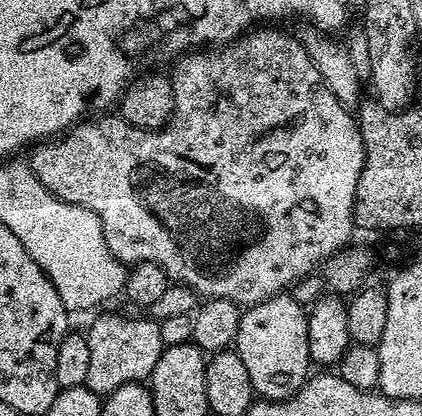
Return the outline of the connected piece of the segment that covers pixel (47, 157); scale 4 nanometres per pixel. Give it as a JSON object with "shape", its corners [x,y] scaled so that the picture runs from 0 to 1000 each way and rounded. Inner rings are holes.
{"shape":[[[600,70],[555,94],[547,103],[517,111],[512,118],[460,118],[422,139],[415,159],[419,163],[405,171],[405,197],[410,204],[410,276],[389,305],[355,310],[348,305],[325,305],[315,296],[306,296],[291,284],[268,272],[249,272],[242,286],[204,284],[199,291],[175,296],[161,315],[152,317],[142,329],[128,332],[123,339],[97,339],[85,346],[66,365],[64,389],[69,404],[83,416],[83,425],[92,425],[97,442],[116,457],[130,474],[140,474],[161,488],[178,493],[197,493],[206,502],[216,502],[216,512],[225,512],[239,526],[244,541],[244,570],[254,579],[254,599],[263,599],[268,615],[287,632],[313,637],[320,632],[365,632],[377,637],[400,663],[412,683],[438,683],[469,714],[486,719],[536,719],[550,728],[569,733],[573,740],[600,736],[602,728],[621,728],[642,716],[645,709],[664,709],[682,702],[687,692],[701,683],[706,671],[720,671],[739,663],[763,639],[770,625],[787,620],[801,603],[810,603],[829,591],[836,555],[841,558],[841,538],[836,534],[836,495],[841,493],[841,464],[851,445],[851,425],[855,411],[865,401],[865,351],[860,349],[860,329],[855,327],[855,308],[848,288],[810,252],[803,233],[794,233],[794,224],[784,224],[784,214],[775,214],[775,204],[765,195],[765,185],[756,175],[756,166],[746,166],[746,156],[737,147],[737,137],[727,127],[720,101],[711,91],[692,94],[675,75],[628,75],[637,70]]]}

